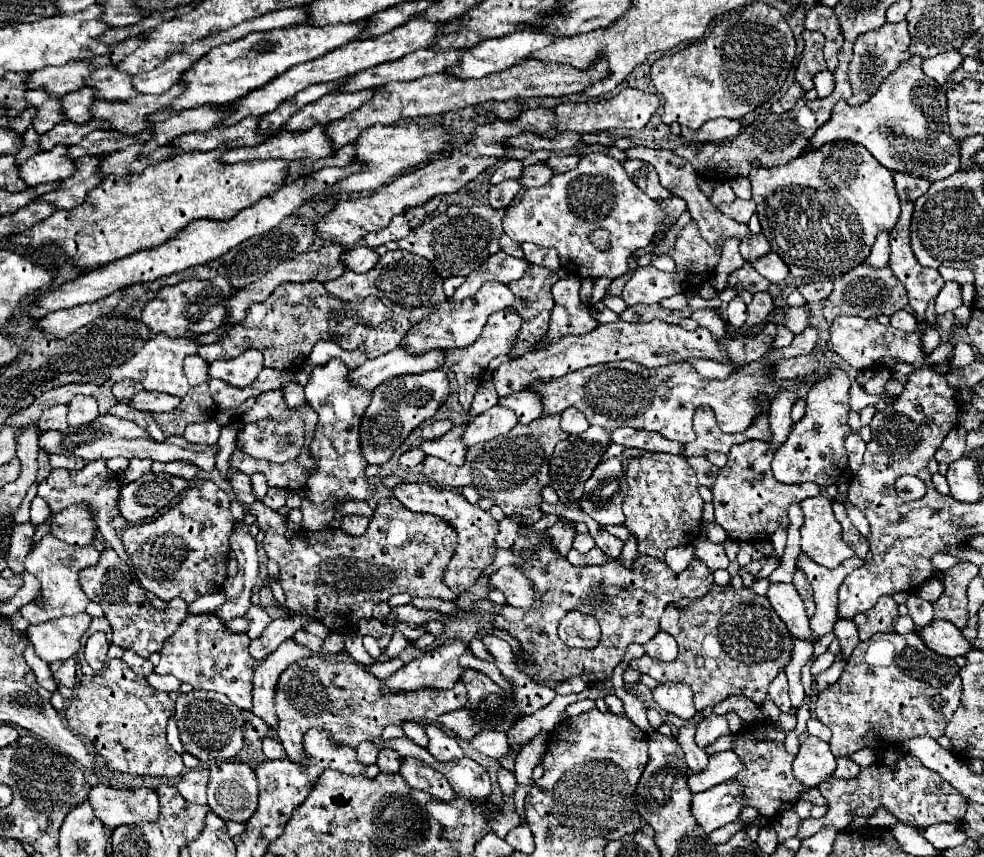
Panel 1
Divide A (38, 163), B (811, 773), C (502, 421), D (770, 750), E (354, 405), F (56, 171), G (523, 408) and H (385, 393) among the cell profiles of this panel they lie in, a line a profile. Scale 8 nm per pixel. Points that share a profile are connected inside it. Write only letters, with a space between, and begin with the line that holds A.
A F
B
C
D
E
G
H

